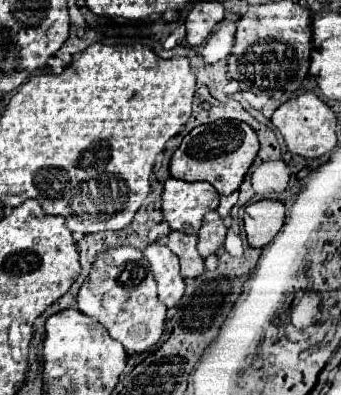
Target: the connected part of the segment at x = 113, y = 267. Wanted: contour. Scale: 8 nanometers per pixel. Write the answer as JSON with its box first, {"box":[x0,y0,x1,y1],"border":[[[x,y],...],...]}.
{"box":[78,247,166,353],"border":[[[116,247],[100,253],[88,279],[78,293],[78,309],[102,323],[110,337],[120,341],[128,353],[146,351],[156,345],[164,333],[166,305],[156,297],[156,281],[144,253],[134,247]]]}

